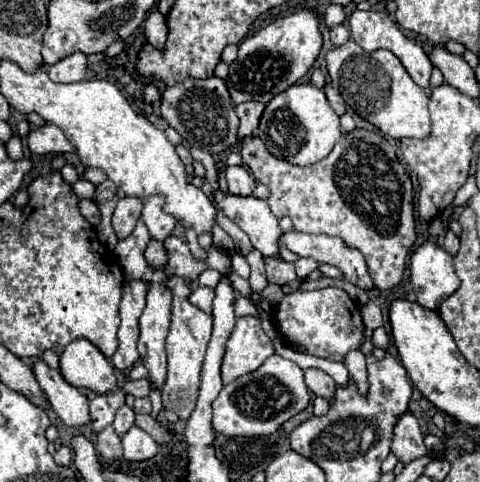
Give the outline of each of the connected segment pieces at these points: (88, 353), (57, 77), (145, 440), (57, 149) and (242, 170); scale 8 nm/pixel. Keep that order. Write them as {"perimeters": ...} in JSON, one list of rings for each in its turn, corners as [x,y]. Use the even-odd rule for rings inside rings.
{"perimeters":[[[[74,339],[60,355],[60,373],[74,387],[108,393],[116,387],[116,373],[110,361],[88,341]]],[[[76,51],[64,59],[60,59],[58,63],[46,67],[48,75],[52,81],[56,83],[76,83],[76,81],[82,81],[84,75],[86,75],[86,67],[88,67],[88,61],[86,61],[86,55]]],[[[132,427],[122,437],[122,447],[124,447],[124,459],[128,459],[128,461],[146,461],[146,459],[154,457],[158,451],[156,441],[140,427]]],[[[48,123],[28,135],[28,147],[32,153],[38,153],[38,155],[46,155],[46,153],[66,155],[66,153],[76,151],[74,145],[62,133],[62,129]]],[[[226,167],[226,181],[234,195],[252,195],[256,189],[256,179],[246,167]]]]}

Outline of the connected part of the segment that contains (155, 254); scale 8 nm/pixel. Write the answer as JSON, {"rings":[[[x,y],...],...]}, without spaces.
{"rings":[[[150,241],[148,249],[146,249],[146,261],[152,265],[152,267],[164,267],[166,265],[166,249],[160,241]]]}

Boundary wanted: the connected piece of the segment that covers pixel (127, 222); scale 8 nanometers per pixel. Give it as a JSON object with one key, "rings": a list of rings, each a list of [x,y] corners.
{"rings":[[[122,197],[118,201],[114,215],[112,215],[112,227],[120,239],[126,239],[134,231],[134,225],[140,219],[142,207],[144,203],[138,197]]]}

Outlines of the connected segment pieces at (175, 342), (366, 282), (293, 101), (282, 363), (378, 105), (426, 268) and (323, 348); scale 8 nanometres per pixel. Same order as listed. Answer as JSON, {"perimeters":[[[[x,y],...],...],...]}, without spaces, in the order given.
{"perimeters":[[[[168,277],[166,285],[170,287],[174,301],[172,301],[172,323],[170,333],[166,339],[166,355],[168,355],[168,373],[166,383],[162,387],[162,405],[164,409],[174,411],[180,419],[188,419],[196,407],[198,387],[200,387],[200,369],[206,353],[206,345],[210,341],[212,317],[202,309],[190,305],[186,297],[190,295],[188,285],[180,277]]],[[[284,231],[280,243],[300,257],[314,257],[320,263],[330,263],[344,271],[346,279],[362,289],[372,287],[370,273],[362,253],[354,247],[348,247],[340,237],[332,235],[310,235],[300,231]]],[[[292,85],[276,95],[264,109],[258,133],[266,149],[292,165],[312,165],[324,159],[340,139],[340,117],[330,109],[322,89],[312,85]]],[[[278,355],[268,357],[256,371],[224,385],[214,401],[214,431],[226,437],[268,437],[282,423],[310,405],[310,389],[304,383],[304,371]]],[[[350,39],[342,47],[334,47],[332,51],[328,51],[326,69],[332,85],[340,89],[346,105],[352,107],[362,119],[378,127],[382,135],[390,135],[392,139],[424,139],[430,135],[428,95],[420,85],[412,81],[412,77],[392,51],[378,49],[366,53]]],[[[424,241],[410,257],[410,279],[418,303],[426,309],[438,309],[450,297],[460,281],[454,273],[452,255],[432,241]]],[[[338,287],[294,291],[284,295],[284,299],[276,305],[274,325],[286,343],[298,345],[306,353],[328,361],[344,361],[348,351],[360,349],[364,343],[364,323],[358,305]]]]}

